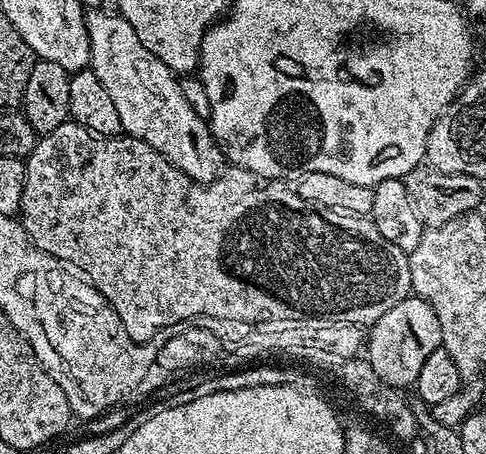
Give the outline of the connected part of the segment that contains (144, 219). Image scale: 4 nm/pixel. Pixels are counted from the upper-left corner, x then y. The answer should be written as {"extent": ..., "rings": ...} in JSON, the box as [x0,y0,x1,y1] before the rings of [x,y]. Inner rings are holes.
{"extent":[18,121,412,342],"rings":[[[67,121],[52,134],[45,134],[37,141],[36,146],[28,154],[24,167],[24,192],[18,215],[24,231],[29,234],[38,248],[58,261],[75,268],[87,278],[96,290],[118,312],[126,332],[135,342],[148,342],[162,328],[179,322],[193,320],[215,320],[217,323],[236,322],[235,324],[255,324],[269,322],[275,318],[289,320],[292,317],[311,315],[316,320],[346,320],[357,324],[371,324],[390,312],[394,304],[412,294],[410,280],[410,264],[408,254],[398,248],[398,244],[390,244],[382,232],[372,221],[365,221],[364,242],[356,234],[343,230],[336,222],[331,222],[327,213],[314,206],[301,202],[298,192],[287,181],[258,176],[258,172],[250,172],[241,166],[229,165],[219,178],[213,182],[196,182],[186,172],[174,168],[166,156],[162,156],[150,144],[137,138],[127,136],[102,136],[91,134],[77,122]]]}

